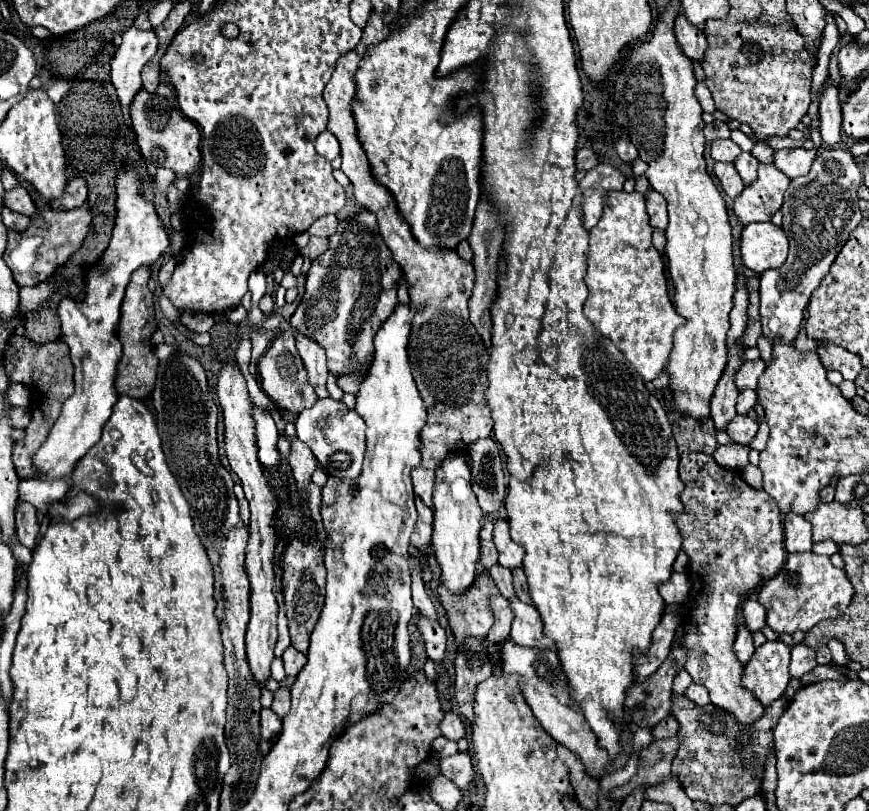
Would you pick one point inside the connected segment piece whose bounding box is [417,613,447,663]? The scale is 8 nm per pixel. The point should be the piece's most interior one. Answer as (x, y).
(434, 635)

